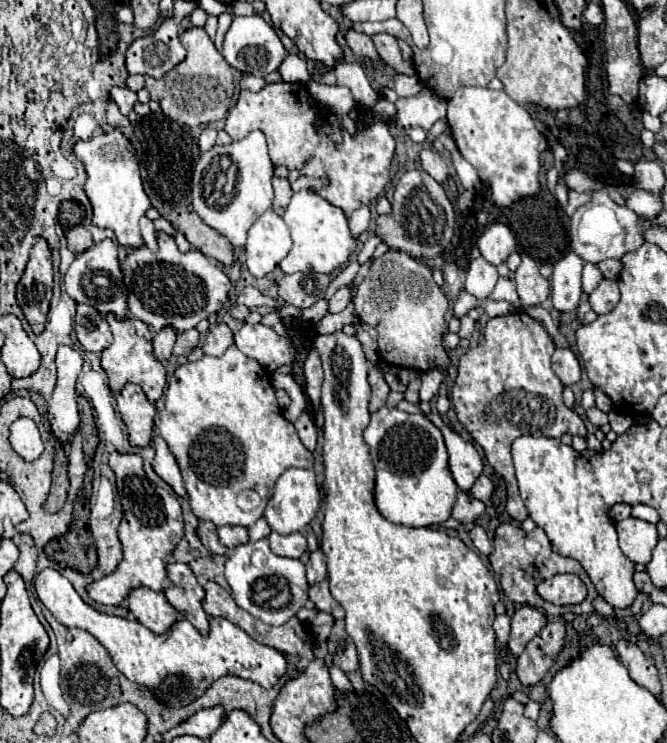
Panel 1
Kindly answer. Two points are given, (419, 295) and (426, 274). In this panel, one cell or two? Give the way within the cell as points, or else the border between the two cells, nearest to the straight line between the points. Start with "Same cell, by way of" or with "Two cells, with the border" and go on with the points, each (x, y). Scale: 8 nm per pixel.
Same cell, by way of (416, 282)

